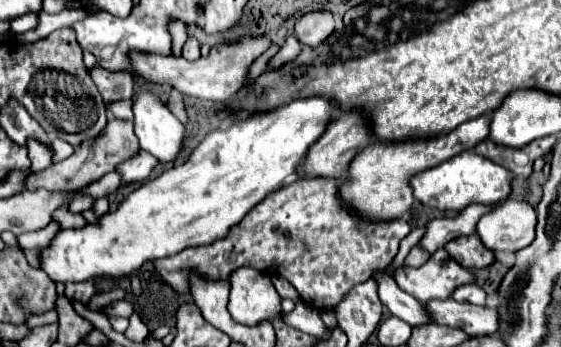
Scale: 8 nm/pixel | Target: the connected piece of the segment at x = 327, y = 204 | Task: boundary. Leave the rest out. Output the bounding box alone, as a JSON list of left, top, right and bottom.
[155,178,411,310]

